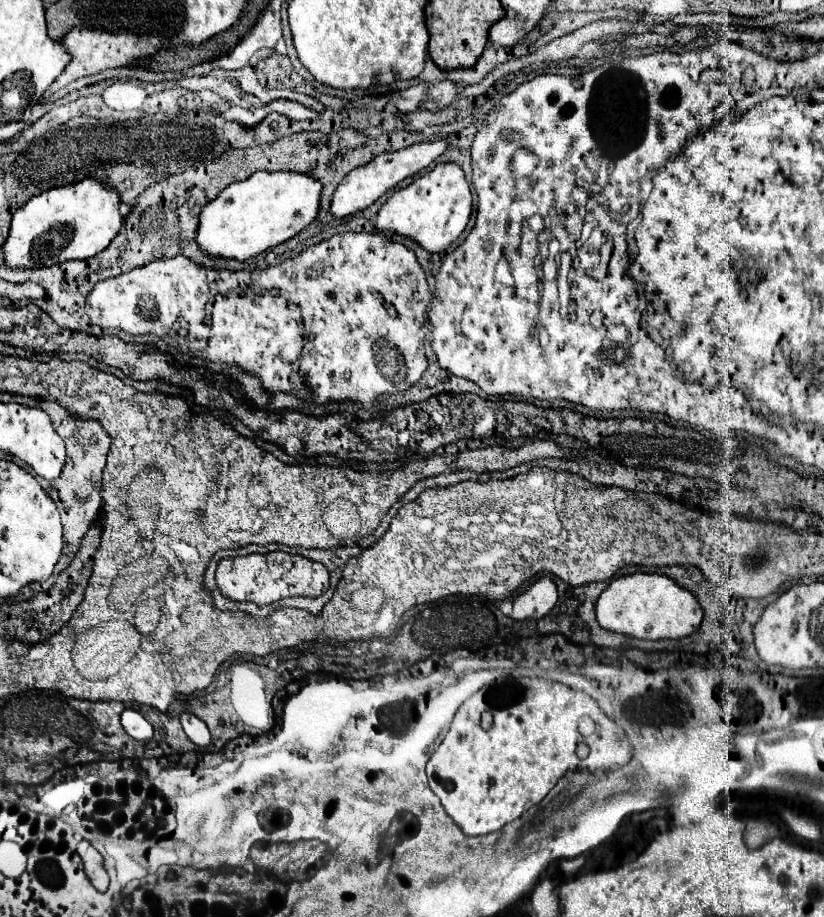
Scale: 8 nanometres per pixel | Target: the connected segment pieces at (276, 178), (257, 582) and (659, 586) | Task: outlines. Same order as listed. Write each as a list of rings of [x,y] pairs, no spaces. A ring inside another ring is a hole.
[[[255,172],[247,180],[227,186],[215,200],[211,200],[203,208],[199,216],[199,230],[197,230],[199,248],[203,248],[207,254],[213,254],[213,256],[247,260],[281,242],[287,242],[289,238],[297,236],[303,228],[307,228],[317,218],[321,188],[323,184],[319,184],[319,180],[301,172]]]
[[[277,550],[269,554],[247,554],[221,560],[217,568],[217,584],[227,598],[251,600],[263,606],[287,596],[321,596],[329,588],[329,572],[323,564],[299,554]]]
[[[629,574],[615,578],[607,590],[601,592],[595,604],[597,620],[603,628],[619,634],[631,634],[635,638],[659,640],[659,638],[681,638],[689,636],[701,624],[703,610],[697,598],[675,584],[665,574]]]

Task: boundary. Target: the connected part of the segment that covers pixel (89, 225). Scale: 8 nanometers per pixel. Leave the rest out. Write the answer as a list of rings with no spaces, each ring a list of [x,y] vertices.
[[[85,178],[75,184],[49,188],[21,206],[3,244],[11,268],[41,268],[63,260],[85,260],[109,246],[123,226],[121,196],[109,182]]]

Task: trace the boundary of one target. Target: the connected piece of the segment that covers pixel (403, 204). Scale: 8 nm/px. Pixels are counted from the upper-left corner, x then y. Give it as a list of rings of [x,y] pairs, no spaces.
[[[437,164],[431,172],[419,176],[413,184],[393,192],[379,208],[373,226],[379,232],[391,230],[395,234],[415,240],[427,252],[443,252],[465,230],[471,216],[471,190],[465,172],[457,164]]]

